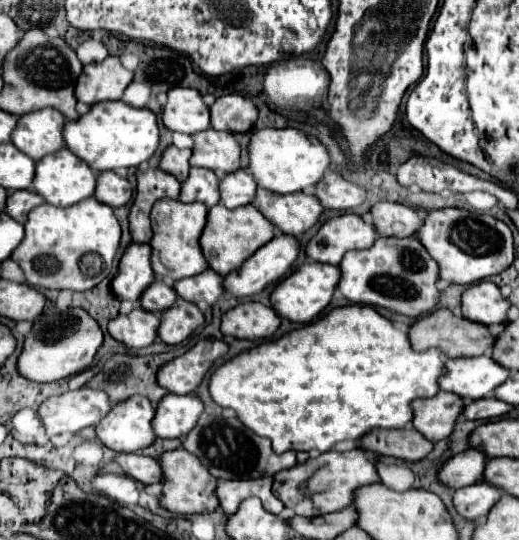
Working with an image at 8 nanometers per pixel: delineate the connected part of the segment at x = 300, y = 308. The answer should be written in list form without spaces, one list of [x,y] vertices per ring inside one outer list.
[[[303,263],[289,277],[279,281],[271,291],[271,307],[279,317],[285,317],[295,323],[309,323],[321,315],[321,311],[329,305],[333,291],[339,283],[341,271],[335,265],[319,265],[319,263]]]

